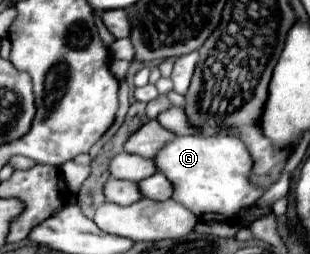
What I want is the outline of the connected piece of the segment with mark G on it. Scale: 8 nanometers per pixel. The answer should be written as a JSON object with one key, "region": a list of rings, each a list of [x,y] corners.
{"region":[[[175,136],[157,154],[155,166],[173,184],[173,200],[189,208],[201,220],[221,218],[233,222],[243,206],[251,206],[263,190],[249,184],[251,156],[243,142],[233,136]]]}

